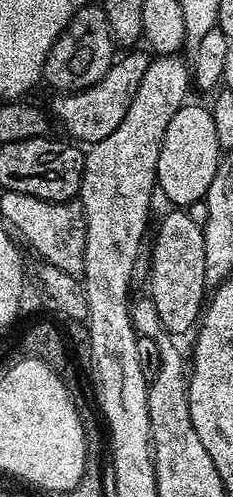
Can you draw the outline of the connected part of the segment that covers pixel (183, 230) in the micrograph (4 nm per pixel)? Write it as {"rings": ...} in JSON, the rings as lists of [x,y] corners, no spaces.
{"rings":[[[182,208],[170,211],[172,213],[160,219],[155,246],[151,249],[151,274],[147,277],[147,285],[151,288],[149,299],[153,307],[157,307],[157,315],[168,333],[190,334],[205,308],[205,294],[209,289],[205,279],[205,235],[203,226],[193,223]]]}

